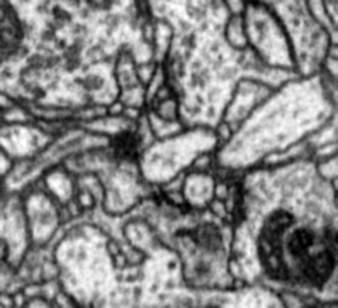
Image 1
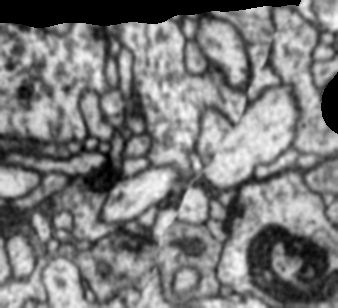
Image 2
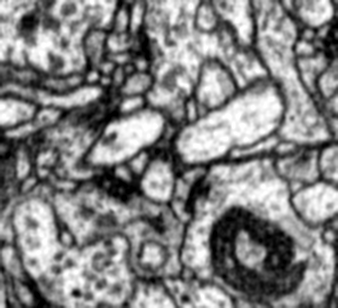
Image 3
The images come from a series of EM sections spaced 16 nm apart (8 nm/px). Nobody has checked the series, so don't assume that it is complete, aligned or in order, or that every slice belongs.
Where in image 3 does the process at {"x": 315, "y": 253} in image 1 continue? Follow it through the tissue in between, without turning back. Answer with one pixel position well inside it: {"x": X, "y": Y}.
{"x": 243, "y": 235}

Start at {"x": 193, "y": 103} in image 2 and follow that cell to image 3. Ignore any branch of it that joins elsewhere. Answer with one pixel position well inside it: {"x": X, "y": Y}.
{"x": 176, "y": 49}

